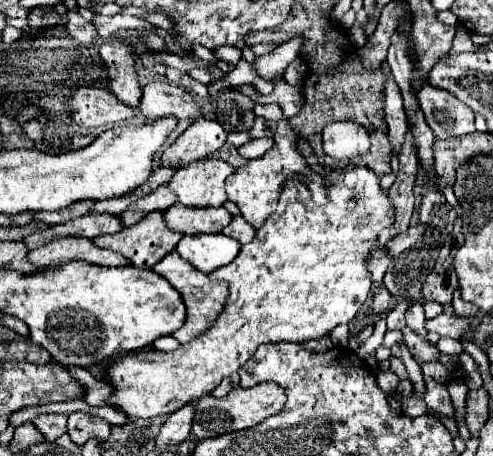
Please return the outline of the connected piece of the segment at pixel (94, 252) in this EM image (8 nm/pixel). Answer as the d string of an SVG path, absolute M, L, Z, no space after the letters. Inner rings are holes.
M56 238L46 246L28 252L28 258L38 268L50 268L72 260L84 260L98 266L128 266L130 260L106 250L98 248L90 238Z

